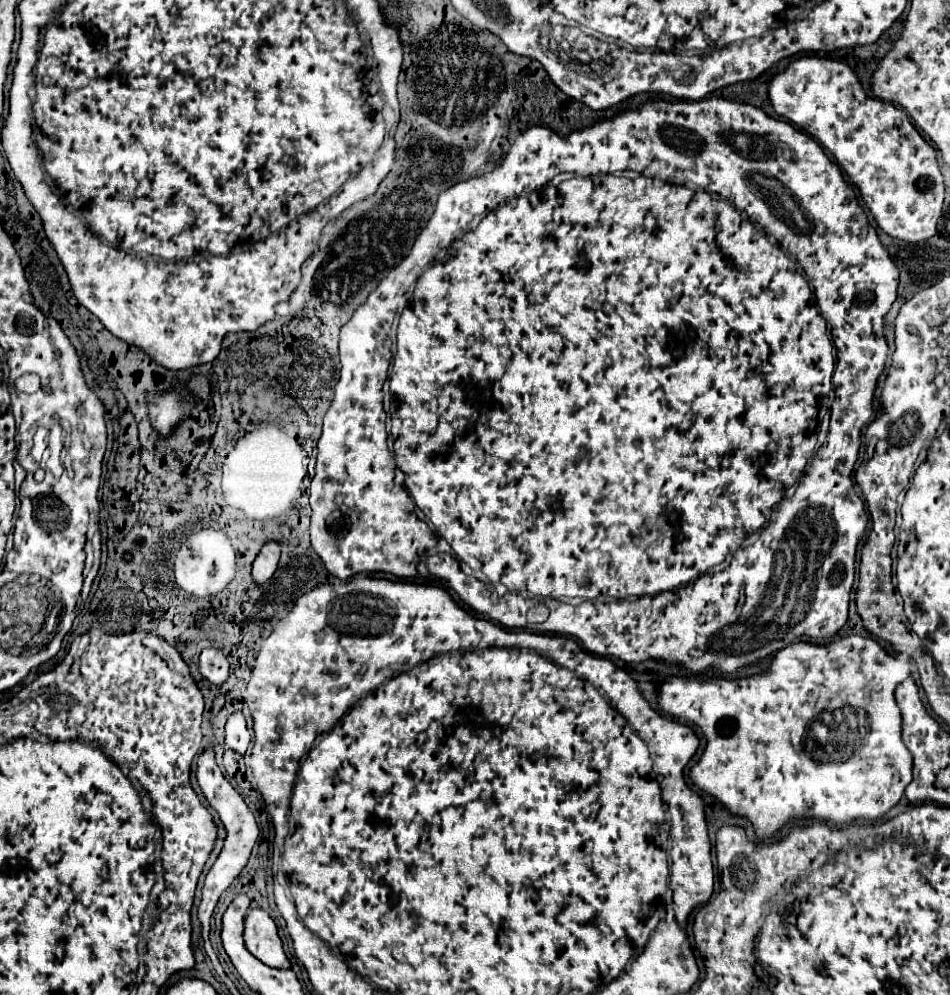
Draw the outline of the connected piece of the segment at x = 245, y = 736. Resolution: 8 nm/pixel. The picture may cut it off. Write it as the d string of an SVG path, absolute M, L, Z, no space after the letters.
M233 713L225 725L225 745L227 749L233 749L239 755L247 753L247 747L251 743L251 735L245 725L243 713Z

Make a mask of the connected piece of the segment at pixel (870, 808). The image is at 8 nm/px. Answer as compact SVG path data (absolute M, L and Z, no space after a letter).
M859 635L837 639L837 641L831 641L829 645L793 643L775 655L771 667L765 673L755 675L755 677L711 679L711 681L699 681L697 677L679 677L679 689L677 689L677 677L671 677L669 681L665 681L659 687L657 703L663 711L665 711L665 703L667 703L667 713L671 713L683 721L693 721L703 731L703 735L707 739L707 749L705 749L703 757L691 769L693 783L699 789L713 795L715 799L719 799L733 815L747 817L757 831L757 839L765 839L765 837L773 837L775 831L791 819L817 817L817 819L825 819L825 821L841 825L841 823L849 823L857 817L865 817L865 819L883 817L891 807L895 807L899 803L905 787L911 783L911 767L913 765L911 765L911 753L901 739L901 713L899 713L893 693L895 693L895 687L899 685L899 681L909 677L909 669L911 669L911 663L907 659L889 657L887 651L883 647L879 647L877 641L859 637Z

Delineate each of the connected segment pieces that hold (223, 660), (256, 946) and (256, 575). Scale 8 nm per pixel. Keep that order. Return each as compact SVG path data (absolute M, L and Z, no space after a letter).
M203 649L199 657L199 673L210 683L222 684L229 679L229 661L219 649Z
M251 909L245 917L245 945L259 961L277 969L289 969L275 921L263 909Z
M267 541L261 547L261 551L259 551L259 555L257 555L255 563L253 563L253 579L255 579L255 583L261 585L267 579L271 579L271 575L277 569L279 555L281 555L281 547L275 541Z

